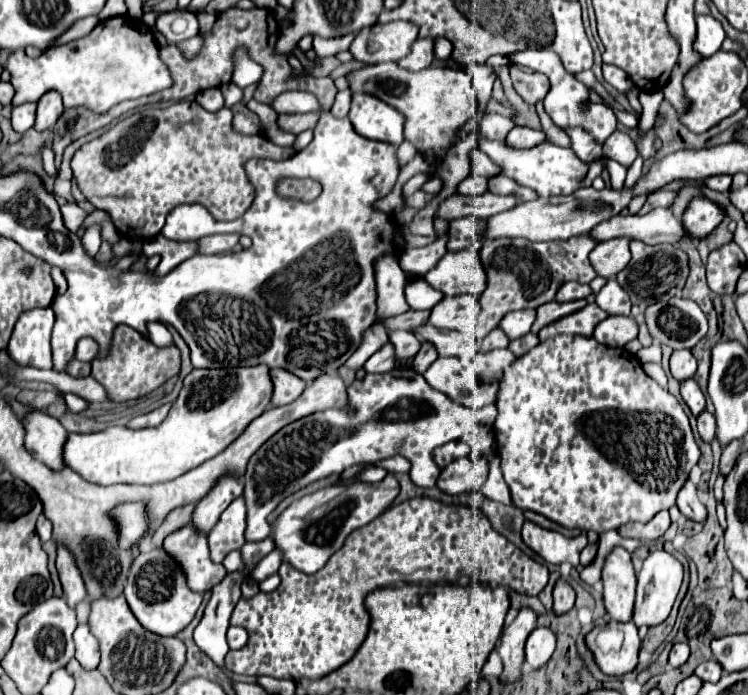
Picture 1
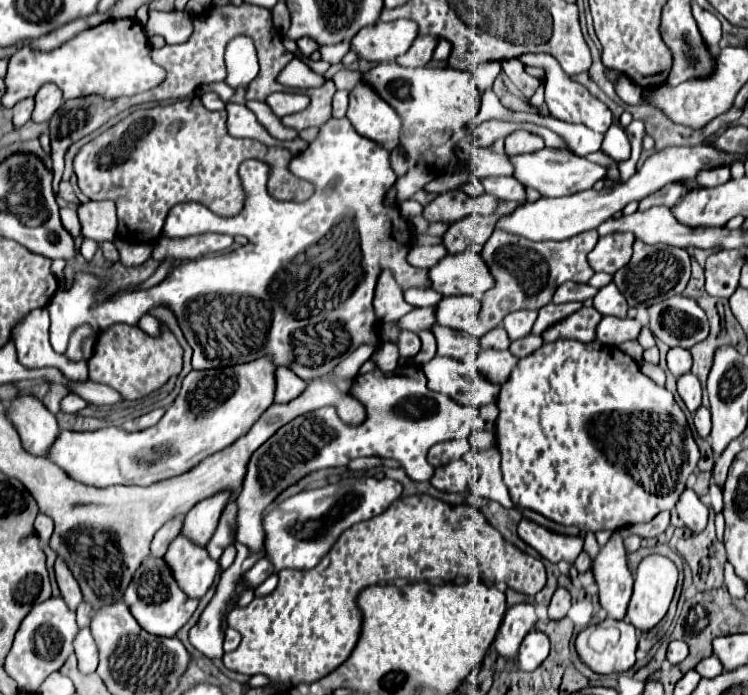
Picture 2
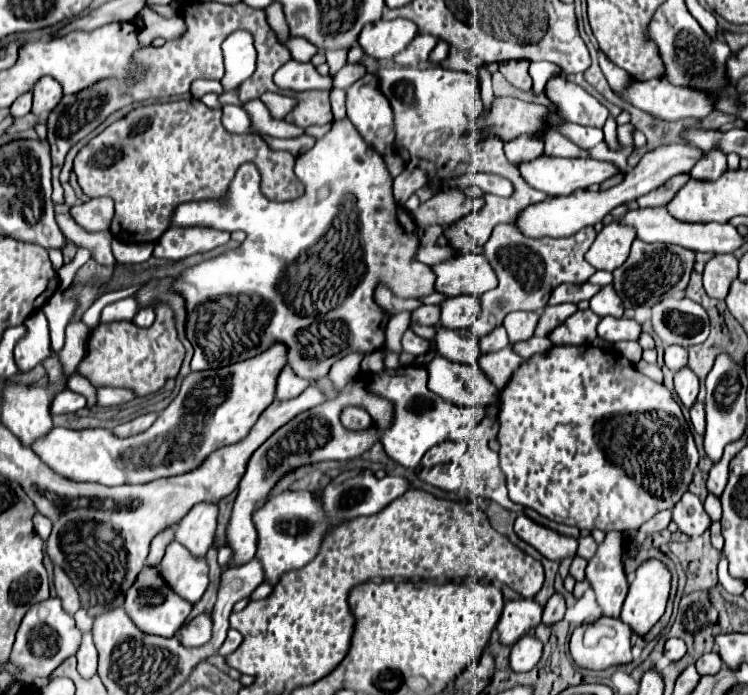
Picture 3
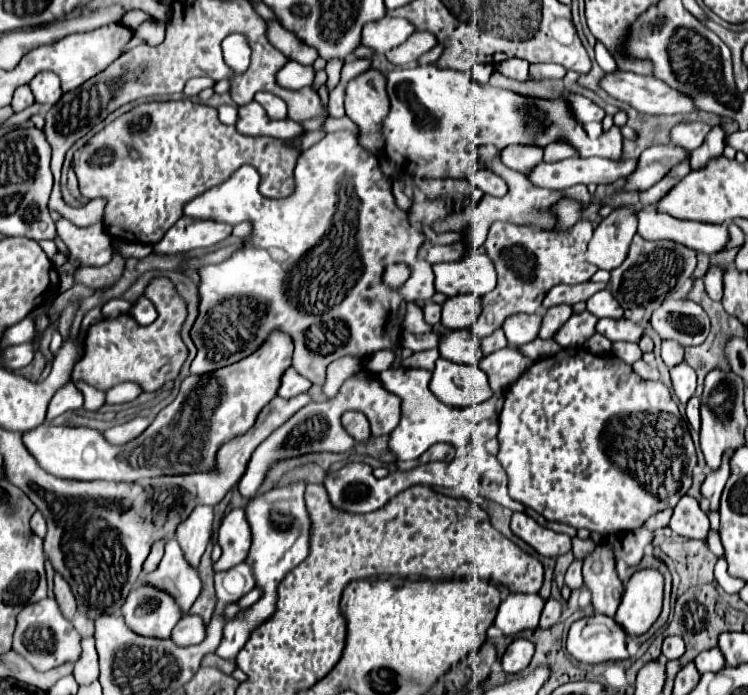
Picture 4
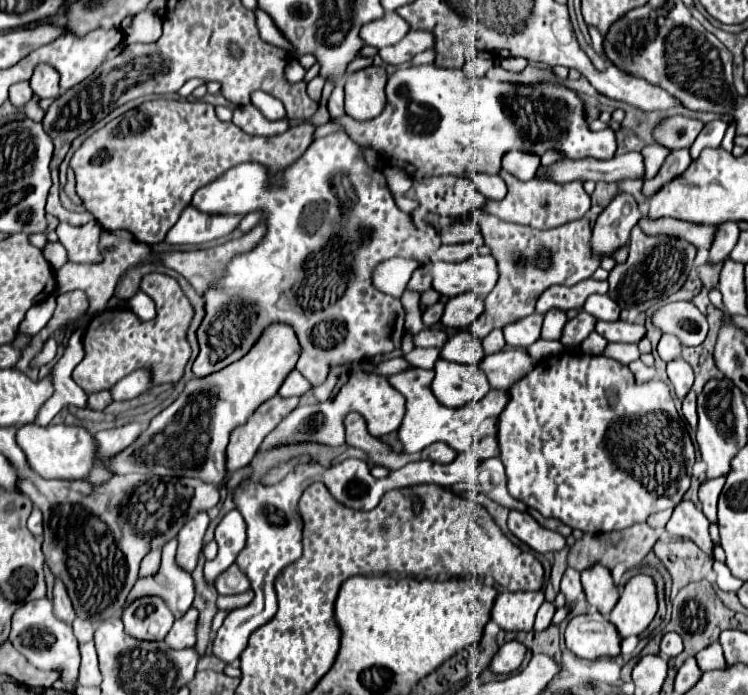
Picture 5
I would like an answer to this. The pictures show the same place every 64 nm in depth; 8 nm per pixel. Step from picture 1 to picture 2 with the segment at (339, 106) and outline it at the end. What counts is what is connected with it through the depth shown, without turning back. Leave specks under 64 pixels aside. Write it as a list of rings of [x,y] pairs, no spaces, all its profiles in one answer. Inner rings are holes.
[[[338,90],[334,94],[334,102],[332,102],[332,116],[334,118],[344,118],[346,116],[346,108],[348,108],[348,92],[346,90]]]

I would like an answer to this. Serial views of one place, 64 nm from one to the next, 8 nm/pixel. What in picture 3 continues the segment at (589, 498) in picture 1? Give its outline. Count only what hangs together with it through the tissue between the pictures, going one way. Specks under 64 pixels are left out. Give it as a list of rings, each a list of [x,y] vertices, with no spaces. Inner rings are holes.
[[[590,344],[584,346],[554,346],[546,354],[536,354],[534,358],[528,358],[524,362],[524,368],[512,376],[508,382],[508,388],[500,392],[500,412],[498,412],[498,442],[500,442],[500,468],[506,474],[508,482],[508,496],[512,502],[518,502],[526,508],[536,510],[538,514],[576,528],[586,528],[594,530],[600,528],[602,532],[630,532],[638,530],[646,520],[650,520],[656,512],[674,508],[676,502],[682,498],[682,494],[688,490],[692,482],[692,472],[698,466],[698,450],[692,438],[692,432],[682,416],[682,410],[678,402],[672,398],[672,392],[664,386],[658,384],[644,374],[640,374],[634,364],[630,364],[626,358],[622,358],[614,348],[596,348]]]

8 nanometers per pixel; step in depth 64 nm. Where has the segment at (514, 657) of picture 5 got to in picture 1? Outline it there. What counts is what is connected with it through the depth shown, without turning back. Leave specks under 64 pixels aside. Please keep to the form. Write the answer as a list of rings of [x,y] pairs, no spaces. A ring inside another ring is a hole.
[[[534,628],[532,634],[526,640],[526,648],[524,648],[524,662],[530,670],[538,670],[542,668],[552,652],[556,648],[556,640],[554,640],[554,632],[548,628]]]

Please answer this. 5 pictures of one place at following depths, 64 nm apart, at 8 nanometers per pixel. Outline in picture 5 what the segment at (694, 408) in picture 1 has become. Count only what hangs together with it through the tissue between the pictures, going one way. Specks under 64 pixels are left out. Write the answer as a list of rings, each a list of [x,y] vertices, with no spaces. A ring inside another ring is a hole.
[[[676,358],[676,360],[668,362],[666,372],[668,372],[668,378],[670,378],[672,386],[674,386],[676,396],[682,400],[688,394],[688,390],[692,388],[692,384],[694,384],[694,372],[692,372],[690,364],[684,358]]]

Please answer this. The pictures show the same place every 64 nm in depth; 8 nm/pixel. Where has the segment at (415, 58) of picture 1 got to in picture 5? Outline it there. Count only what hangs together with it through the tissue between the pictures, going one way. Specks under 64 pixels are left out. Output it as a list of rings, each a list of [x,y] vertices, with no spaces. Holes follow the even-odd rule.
[[[410,30],[398,44],[382,48],[378,54],[386,64],[408,64],[416,54],[432,48],[434,36],[424,30]]]

